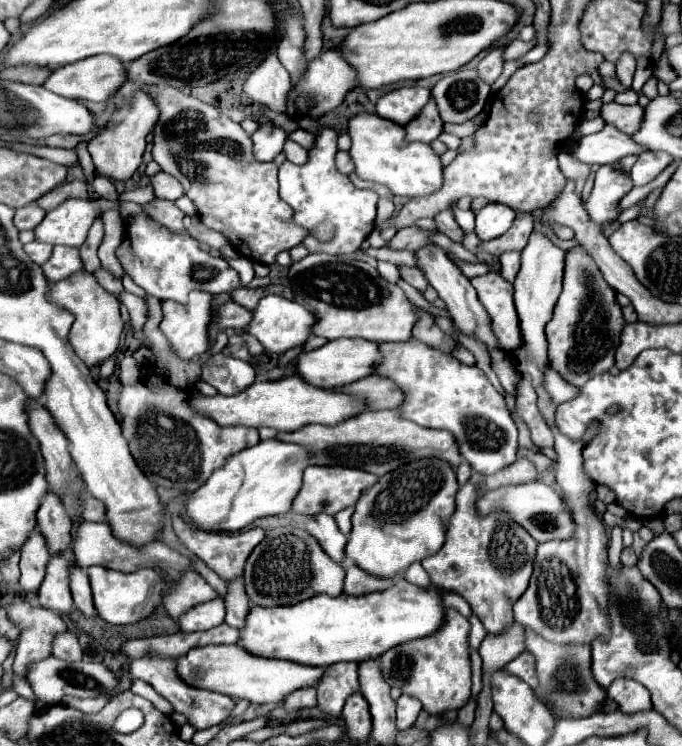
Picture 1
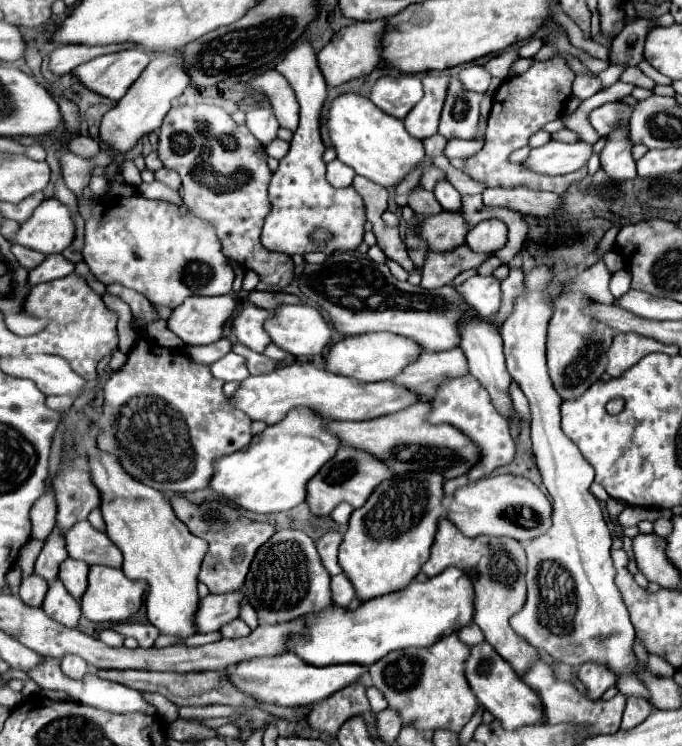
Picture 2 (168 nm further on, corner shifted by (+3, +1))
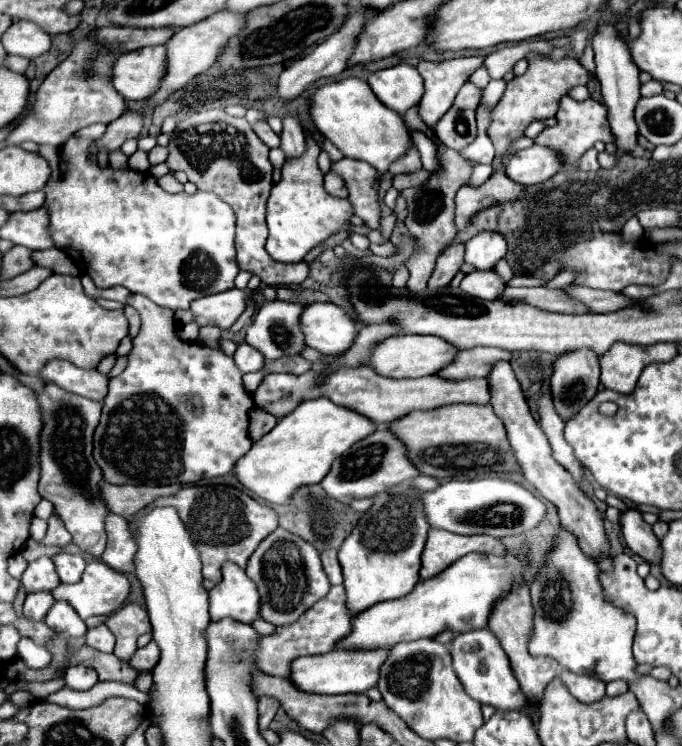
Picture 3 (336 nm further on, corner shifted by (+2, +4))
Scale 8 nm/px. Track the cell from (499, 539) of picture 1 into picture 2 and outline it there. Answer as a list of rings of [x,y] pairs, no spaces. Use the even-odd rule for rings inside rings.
[[[445,517],[439,519],[437,523],[437,535],[431,547],[431,557],[429,561],[421,567],[421,571],[427,577],[435,577],[447,567],[459,567],[467,573],[471,573],[473,583],[475,583],[475,615],[473,621],[481,627],[487,643],[495,647],[495,651],[511,663],[515,673],[521,677],[537,659],[541,659],[539,651],[531,647],[529,643],[519,637],[511,625],[509,619],[511,615],[519,613],[525,603],[525,549],[519,541],[507,539],[507,537],[475,537],[469,539],[459,533],[459,529]]]

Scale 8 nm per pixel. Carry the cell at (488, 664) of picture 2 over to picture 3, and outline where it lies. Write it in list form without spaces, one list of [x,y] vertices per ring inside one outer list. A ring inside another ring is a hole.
[[[482,628],[482,630],[458,634],[450,646],[450,652],[454,658],[454,664],[452,664],[454,672],[458,674],[468,696],[478,700],[480,704],[494,706],[496,710],[502,710],[502,712],[524,710],[528,706],[528,698],[524,696],[518,680],[512,674],[510,660],[506,656],[506,652],[502,650],[498,638],[490,630]]]

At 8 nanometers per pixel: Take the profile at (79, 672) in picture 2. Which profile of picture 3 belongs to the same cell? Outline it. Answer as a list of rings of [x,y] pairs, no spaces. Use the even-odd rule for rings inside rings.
[[[78,664],[78,666],[68,666],[68,670],[64,672],[64,680],[66,686],[74,690],[90,690],[98,682],[98,676],[96,670]]]

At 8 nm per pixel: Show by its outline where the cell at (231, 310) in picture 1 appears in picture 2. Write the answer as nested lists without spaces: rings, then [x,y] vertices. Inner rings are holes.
[[[251,303],[239,305],[235,317],[233,317],[233,331],[245,347],[251,351],[263,353],[267,345],[271,345],[271,337],[267,331],[263,331],[263,323],[269,319],[269,311],[259,309]]]

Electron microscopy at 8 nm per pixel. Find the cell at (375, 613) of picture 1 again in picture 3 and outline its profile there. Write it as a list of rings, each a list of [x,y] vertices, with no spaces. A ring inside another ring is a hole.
[[[520,552],[506,556],[492,556],[492,554],[466,554],[464,558],[450,564],[444,572],[436,574],[434,578],[420,580],[416,588],[396,600],[378,602],[368,610],[356,614],[352,618],[354,630],[344,636],[336,648],[348,650],[378,650],[378,648],[392,648],[398,642],[412,642],[420,638],[434,638],[444,628],[460,634],[474,628],[484,628],[488,622],[488,614],[492,604],[510,592],[514,586],[514,578],[522,578],[524,562]]]

